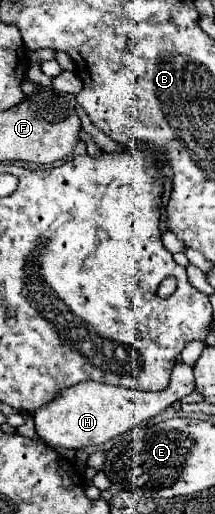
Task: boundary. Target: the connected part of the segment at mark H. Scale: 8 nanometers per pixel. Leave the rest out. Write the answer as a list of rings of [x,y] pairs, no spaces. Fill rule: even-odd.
[[[178,362],[172,370],[170,386],[160,392],[142,392],[142,390],[126,390],[118,386],[106,386],[98,382],[76,384],[68,388],[64,396],[50,402],[48,406],[34,412],[34,426],[40,440],[44,440],[52,448],[64,450],[80,450],[86,446],[96,446],[112,440],[128,432],[130,428],[142,424],[144,420],[160,414],[164,408],[180,400],[182,396],[194,392],[194,374],[192,368],[184,362]]]

